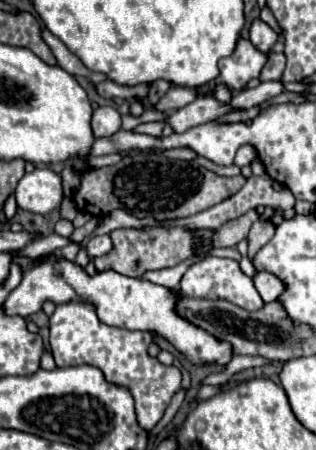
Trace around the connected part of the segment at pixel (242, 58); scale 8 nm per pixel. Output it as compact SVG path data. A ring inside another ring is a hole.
M242 38L236 42L236 50L232 56L226 56L220 60L220 76L212 80L212 84L204 84L204 88L196 88L200 94L210 94L218 84L224 84L232 90L244 88L252 78L260 76L262 66L266 64L266 54L252 46L248 38Z

